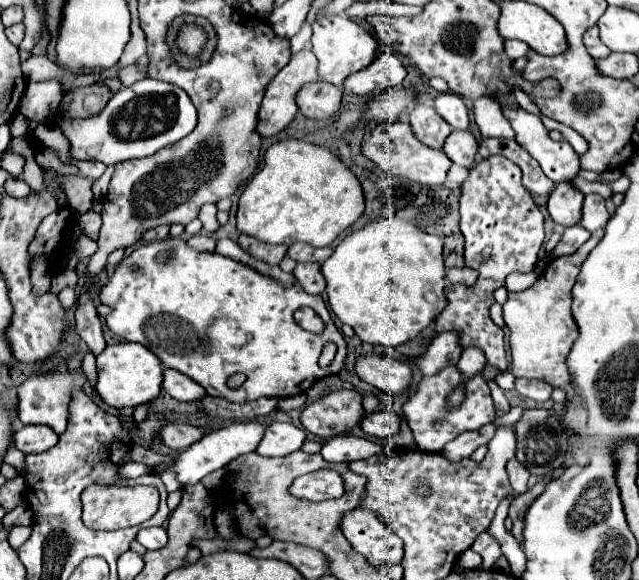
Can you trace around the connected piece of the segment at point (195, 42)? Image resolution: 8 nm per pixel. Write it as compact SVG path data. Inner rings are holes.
M183 24L179 29L176 49L190 58L197 57L207 42L207 34L196 24Z

